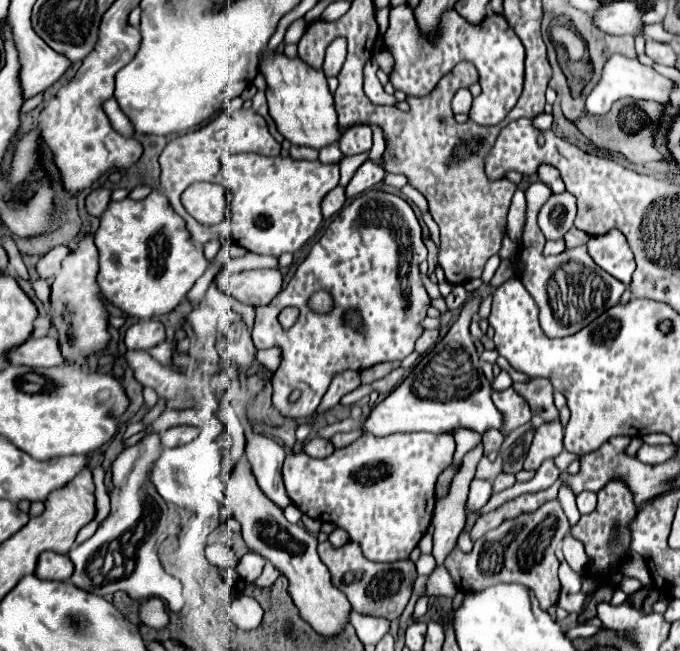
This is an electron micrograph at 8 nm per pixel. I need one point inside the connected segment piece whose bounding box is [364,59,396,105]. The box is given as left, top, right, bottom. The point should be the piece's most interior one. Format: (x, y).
(374, 92)

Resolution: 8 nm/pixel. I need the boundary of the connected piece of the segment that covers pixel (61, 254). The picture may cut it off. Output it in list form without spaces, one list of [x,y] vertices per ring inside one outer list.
[[[72,245],[68,247],[56,247],[52,251],[48,251],[36,265],[36,271],[38,271],[38,277],[40,279],[48,279],[48,277],[54,277],[60,269],[60,263],[62,259],[68,255],[68,251],[72,249]]]

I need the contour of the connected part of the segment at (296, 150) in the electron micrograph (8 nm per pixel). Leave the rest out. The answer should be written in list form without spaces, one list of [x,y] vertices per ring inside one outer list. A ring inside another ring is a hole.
[[[292,145],[289,155],[296,160],[314,161],[318,159],[318,151],[310,147],[301,147]]]

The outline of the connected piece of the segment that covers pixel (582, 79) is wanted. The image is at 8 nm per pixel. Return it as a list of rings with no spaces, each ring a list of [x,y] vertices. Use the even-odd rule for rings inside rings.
[[[556,45],[556,55],[558,55],[558,63],[570,83],[570,91],[572,91],[572,97],[578,97],[584,89],[584,85],[590,81],[590,75],[592,75],[592,65],[584,59],[584,61],[578,61],[573,63],[568,61],[566,51],[562,45]]]

